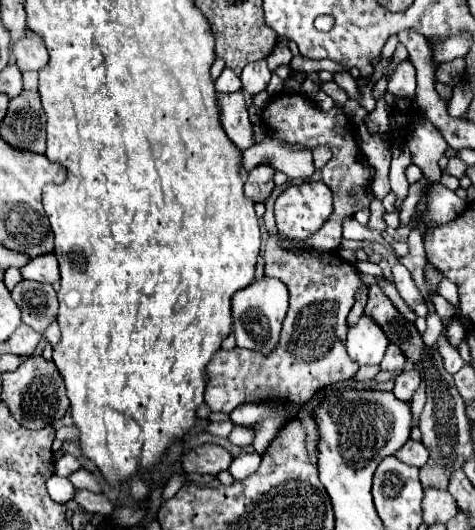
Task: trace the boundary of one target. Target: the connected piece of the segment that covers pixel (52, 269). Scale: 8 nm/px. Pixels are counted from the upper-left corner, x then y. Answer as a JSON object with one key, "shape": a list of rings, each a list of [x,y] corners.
{"shape":[[[55,255],[35,257],[27,265],[23,265],[19,271],[23,279],[33,279],[39,283],[53,283],[59,279],[59,265]]]}

